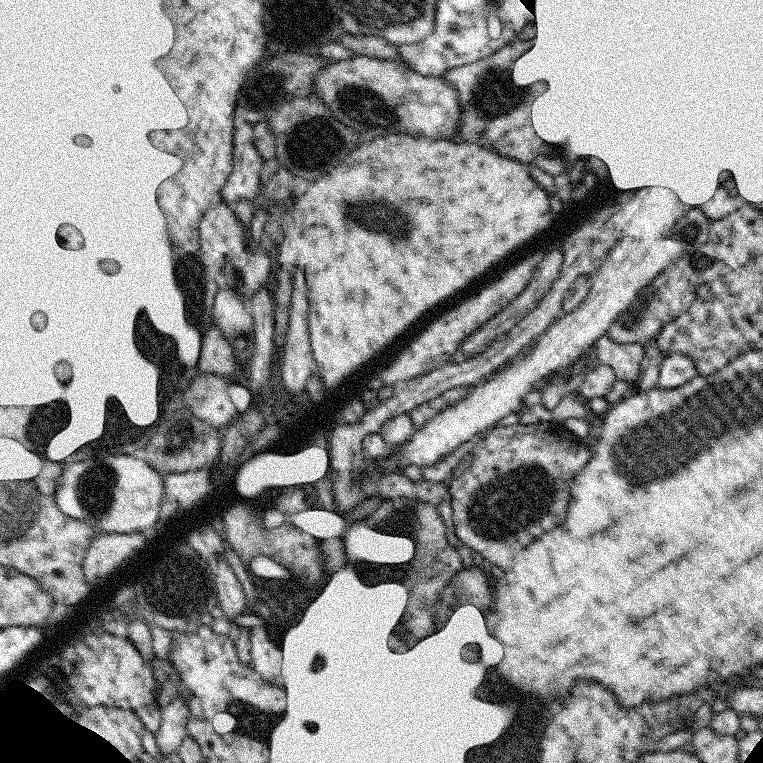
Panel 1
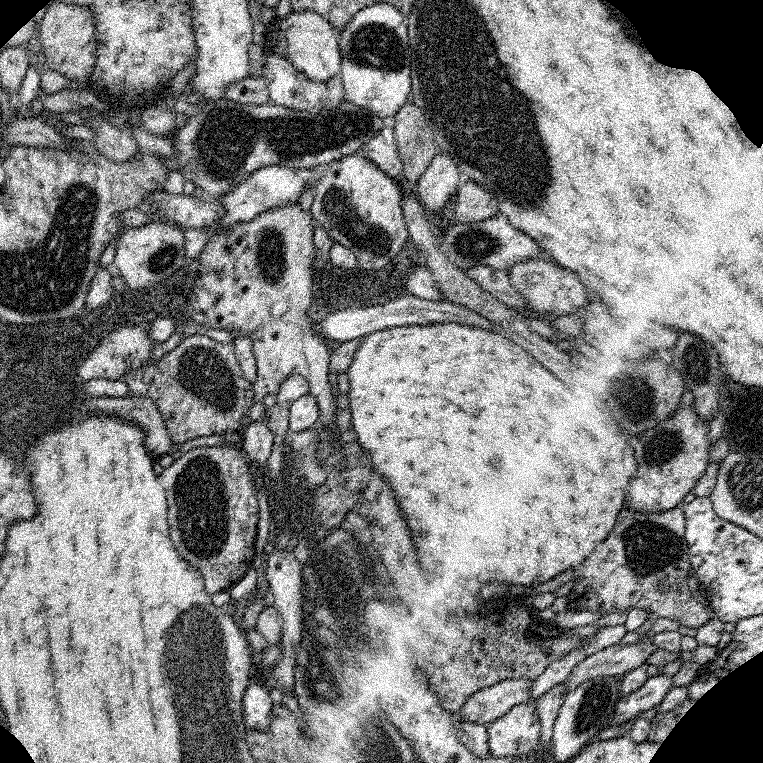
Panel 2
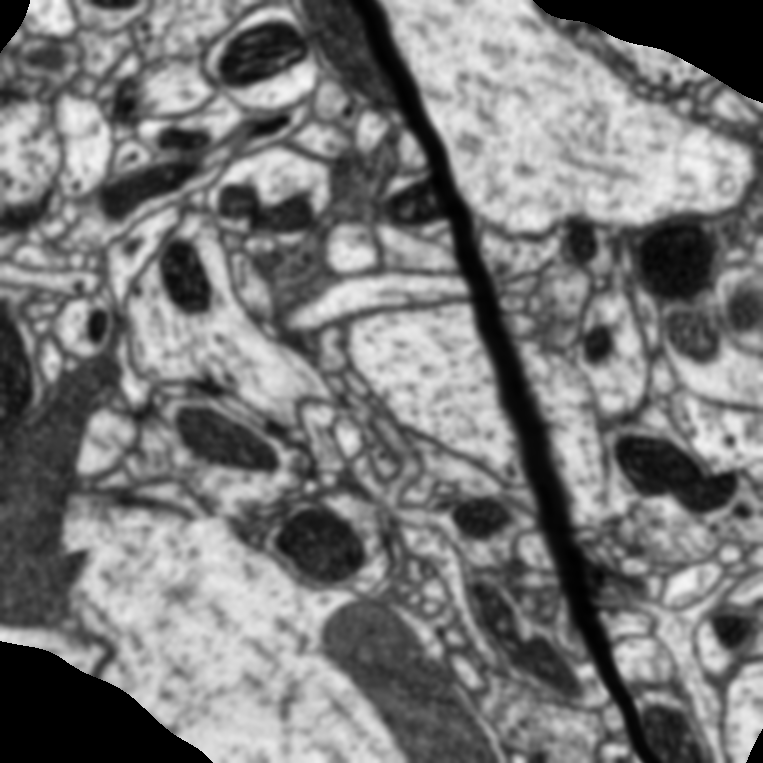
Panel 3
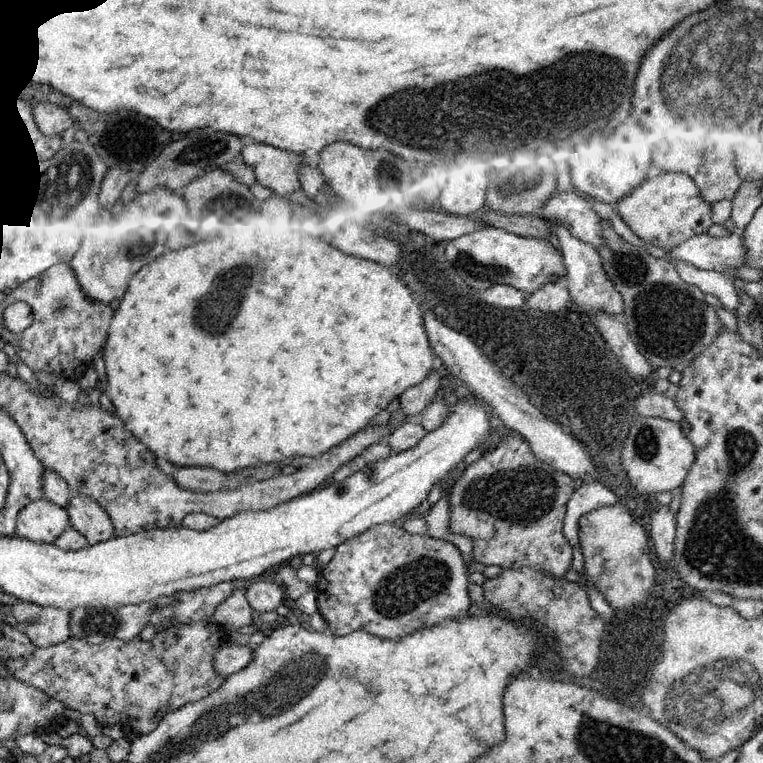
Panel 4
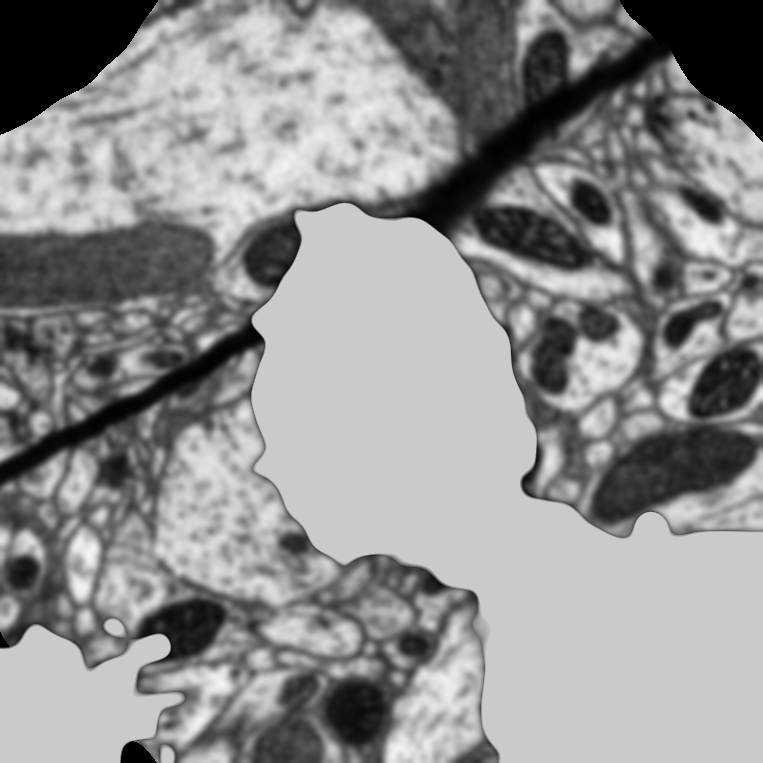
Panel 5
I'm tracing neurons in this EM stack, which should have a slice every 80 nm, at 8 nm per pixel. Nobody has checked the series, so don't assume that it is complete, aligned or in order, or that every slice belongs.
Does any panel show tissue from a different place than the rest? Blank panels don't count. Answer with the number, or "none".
none

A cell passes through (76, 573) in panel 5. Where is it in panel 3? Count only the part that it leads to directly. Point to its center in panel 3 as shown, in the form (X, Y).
(688, 585)

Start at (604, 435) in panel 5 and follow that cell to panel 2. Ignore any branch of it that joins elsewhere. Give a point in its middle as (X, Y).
(380, 148)

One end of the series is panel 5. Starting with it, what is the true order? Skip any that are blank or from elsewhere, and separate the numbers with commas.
5, 3, 2, 1, 4

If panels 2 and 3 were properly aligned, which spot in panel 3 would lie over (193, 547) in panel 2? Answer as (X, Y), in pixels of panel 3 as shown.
(325, 576)

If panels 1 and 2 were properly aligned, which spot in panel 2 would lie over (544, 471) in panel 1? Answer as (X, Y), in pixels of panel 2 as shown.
(211, 546)

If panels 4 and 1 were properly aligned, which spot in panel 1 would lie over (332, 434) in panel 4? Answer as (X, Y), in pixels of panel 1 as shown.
(427, 367)

